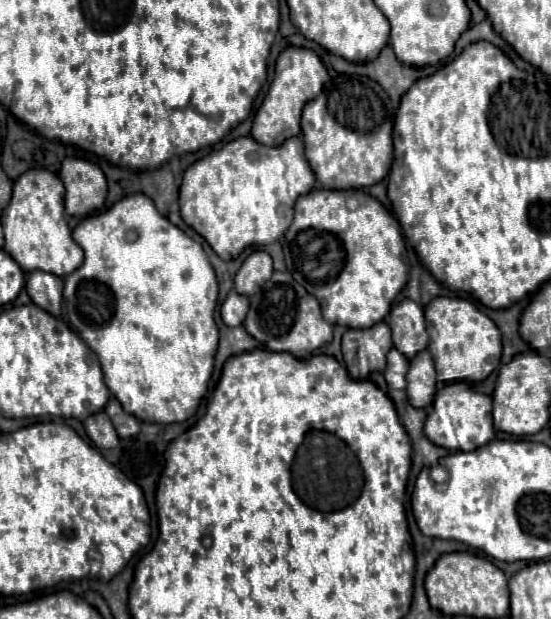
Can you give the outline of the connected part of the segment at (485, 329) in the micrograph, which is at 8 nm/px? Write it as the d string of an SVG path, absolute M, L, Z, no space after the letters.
M447 296L433 298L425 308L425 324L429 332L429 352L433 356L433 362L437 362L437 380L479 382L499 366L501 334L493 320L477 310L471 302Z

